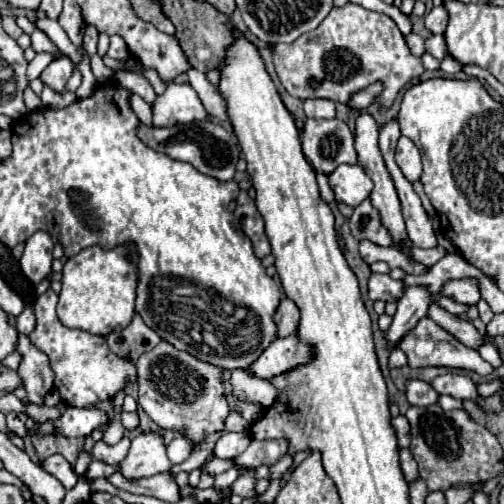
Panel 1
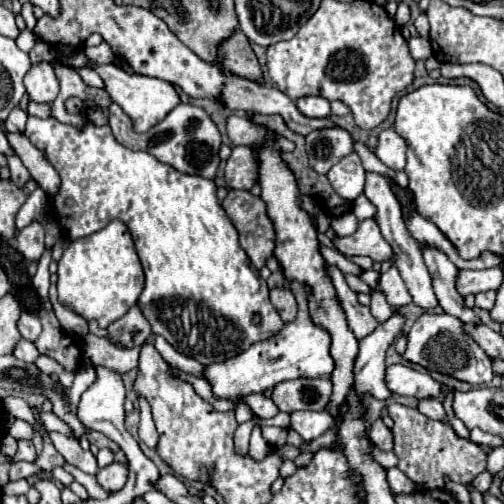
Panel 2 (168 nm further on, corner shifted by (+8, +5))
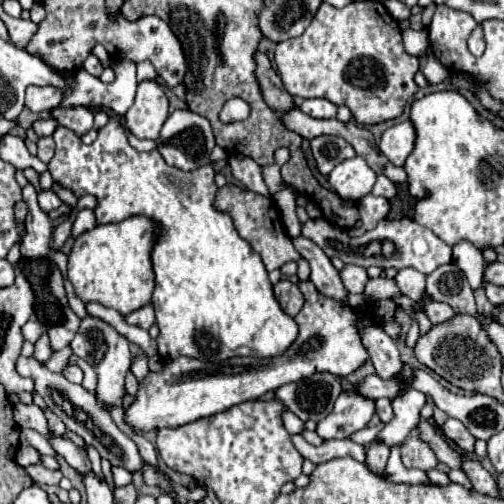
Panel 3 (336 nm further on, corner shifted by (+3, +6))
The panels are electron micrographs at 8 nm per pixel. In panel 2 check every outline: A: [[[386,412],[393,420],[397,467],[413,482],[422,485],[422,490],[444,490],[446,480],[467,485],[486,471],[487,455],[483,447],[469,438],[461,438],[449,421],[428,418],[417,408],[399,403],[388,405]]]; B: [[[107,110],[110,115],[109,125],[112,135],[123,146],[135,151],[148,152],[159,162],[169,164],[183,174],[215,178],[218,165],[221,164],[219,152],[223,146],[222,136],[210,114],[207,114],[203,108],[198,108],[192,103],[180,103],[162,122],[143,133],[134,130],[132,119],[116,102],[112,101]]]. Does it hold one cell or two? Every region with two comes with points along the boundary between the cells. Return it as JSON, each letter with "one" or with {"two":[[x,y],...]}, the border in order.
{"A":"one","B":"one"}

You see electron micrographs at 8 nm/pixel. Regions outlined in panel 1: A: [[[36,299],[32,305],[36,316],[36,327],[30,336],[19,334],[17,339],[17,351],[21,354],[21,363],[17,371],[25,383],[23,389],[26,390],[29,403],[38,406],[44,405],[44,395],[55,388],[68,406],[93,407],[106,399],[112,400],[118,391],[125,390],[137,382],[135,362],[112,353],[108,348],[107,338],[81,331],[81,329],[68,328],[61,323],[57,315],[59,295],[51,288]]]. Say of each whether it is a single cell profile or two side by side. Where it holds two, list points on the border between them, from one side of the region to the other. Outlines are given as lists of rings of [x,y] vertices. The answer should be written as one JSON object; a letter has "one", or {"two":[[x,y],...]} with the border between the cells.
{"A":{"two":[[29,336],[29,340],[48,358],[48,363],[54,375],[53,387]]}}

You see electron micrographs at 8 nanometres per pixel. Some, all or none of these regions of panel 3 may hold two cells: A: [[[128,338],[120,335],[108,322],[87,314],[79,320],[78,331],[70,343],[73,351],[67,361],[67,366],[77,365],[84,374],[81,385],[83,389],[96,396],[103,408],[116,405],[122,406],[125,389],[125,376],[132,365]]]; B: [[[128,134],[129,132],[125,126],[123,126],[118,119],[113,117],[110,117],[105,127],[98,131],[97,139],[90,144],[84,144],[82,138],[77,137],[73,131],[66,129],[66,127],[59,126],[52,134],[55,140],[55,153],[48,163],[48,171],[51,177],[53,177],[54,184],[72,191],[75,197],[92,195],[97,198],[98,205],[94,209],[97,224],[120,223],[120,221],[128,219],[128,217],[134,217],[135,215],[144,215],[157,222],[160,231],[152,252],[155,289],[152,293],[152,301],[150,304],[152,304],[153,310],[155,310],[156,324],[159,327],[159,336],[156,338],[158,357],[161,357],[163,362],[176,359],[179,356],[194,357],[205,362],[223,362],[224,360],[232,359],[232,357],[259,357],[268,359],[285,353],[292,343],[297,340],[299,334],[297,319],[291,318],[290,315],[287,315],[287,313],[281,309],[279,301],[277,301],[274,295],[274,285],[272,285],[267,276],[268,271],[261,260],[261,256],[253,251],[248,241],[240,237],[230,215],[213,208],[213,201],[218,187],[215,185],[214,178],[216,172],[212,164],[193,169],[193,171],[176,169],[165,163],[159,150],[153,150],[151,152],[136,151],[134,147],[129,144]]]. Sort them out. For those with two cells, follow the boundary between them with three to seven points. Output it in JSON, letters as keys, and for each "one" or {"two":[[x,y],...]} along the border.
{"A":{"two":[[73,353],[82,358],[94,370],[97,377],[96,396]]},"B":"one"}

